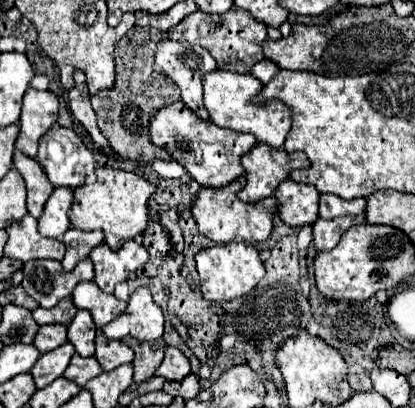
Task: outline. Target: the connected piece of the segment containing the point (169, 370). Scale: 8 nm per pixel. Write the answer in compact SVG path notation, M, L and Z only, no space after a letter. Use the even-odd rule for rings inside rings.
M168 347L162 365L156 369L156 375L166 377L168 381L182 381L186 375L190 375L190 361L188 357L176 349L176 347Z

